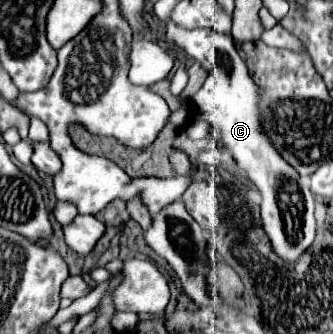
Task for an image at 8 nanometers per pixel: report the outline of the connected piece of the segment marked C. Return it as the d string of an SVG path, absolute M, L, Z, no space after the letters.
M168 21L168 37L184 49L184 53L210 73L204 87L198 91L198 117L208 121L220 145L230 151L236 165L246 173L246 177L254 183L254 187L262 195L262 227L266 235L270 235L274 253L278 253L286 261L298 259L306 247L314 241L316 235L316 219L314 219L314 195L310 187L286 159L278 153L270 137L262 127L262 111L260 111L260 87L248 73L244 59L238 55L234 47L234 39L230 35L218 35L210 29L192 29L182 31Z

